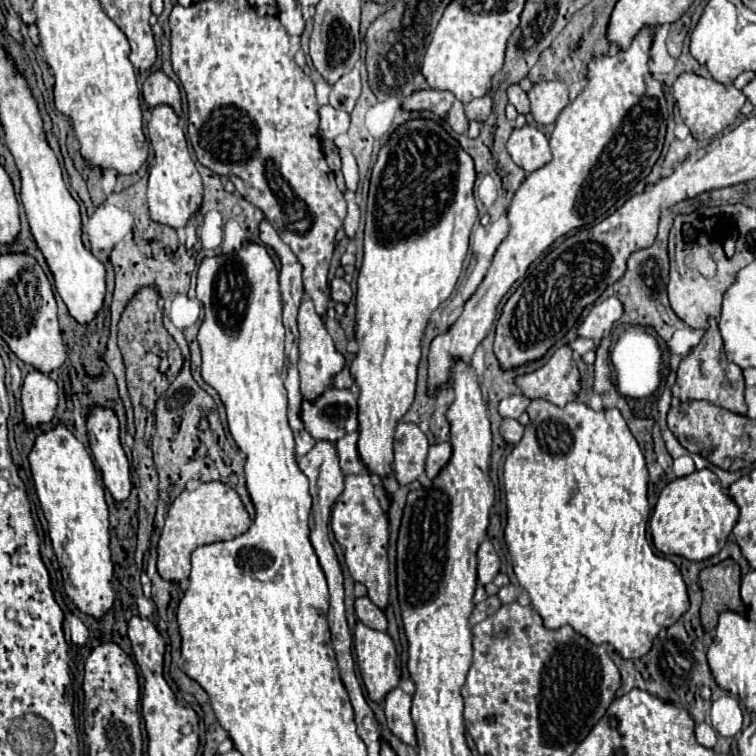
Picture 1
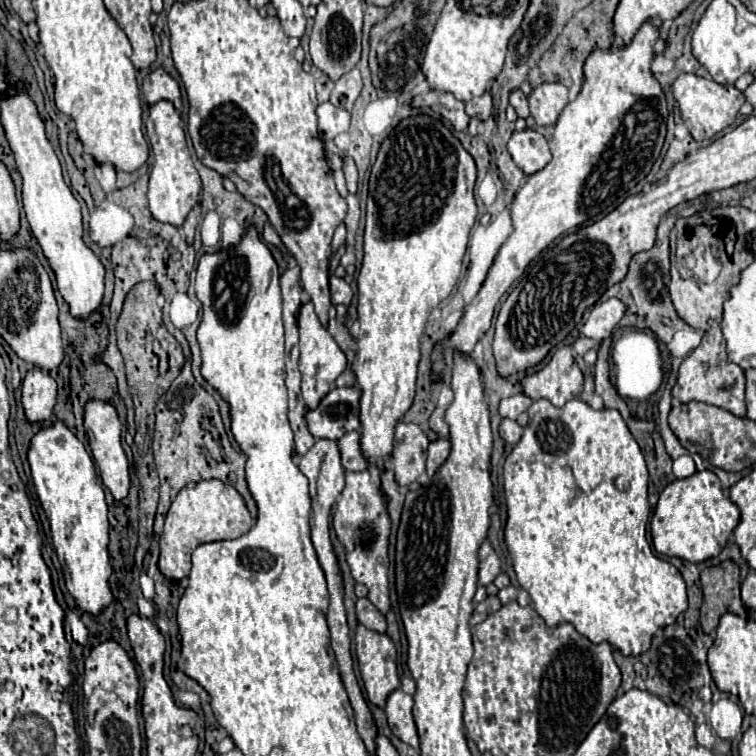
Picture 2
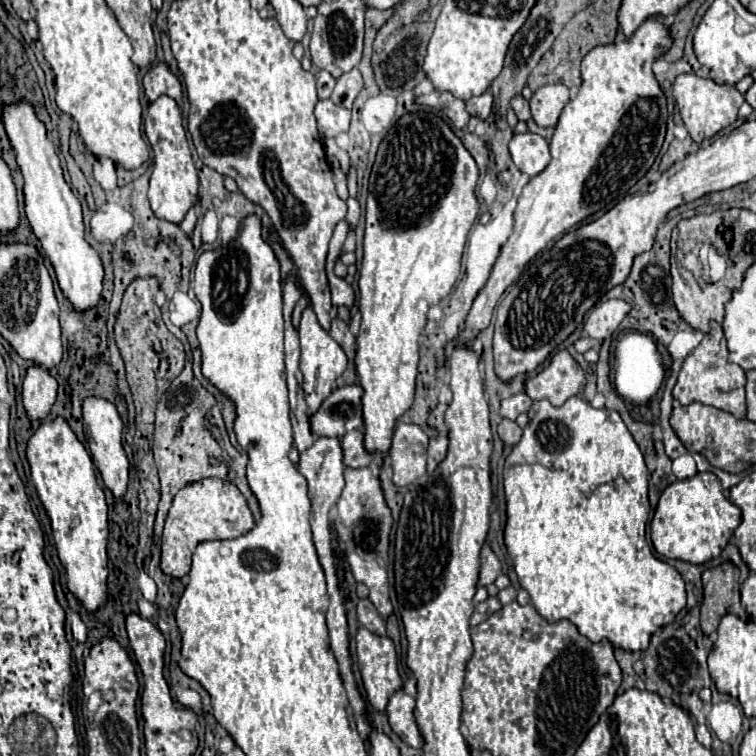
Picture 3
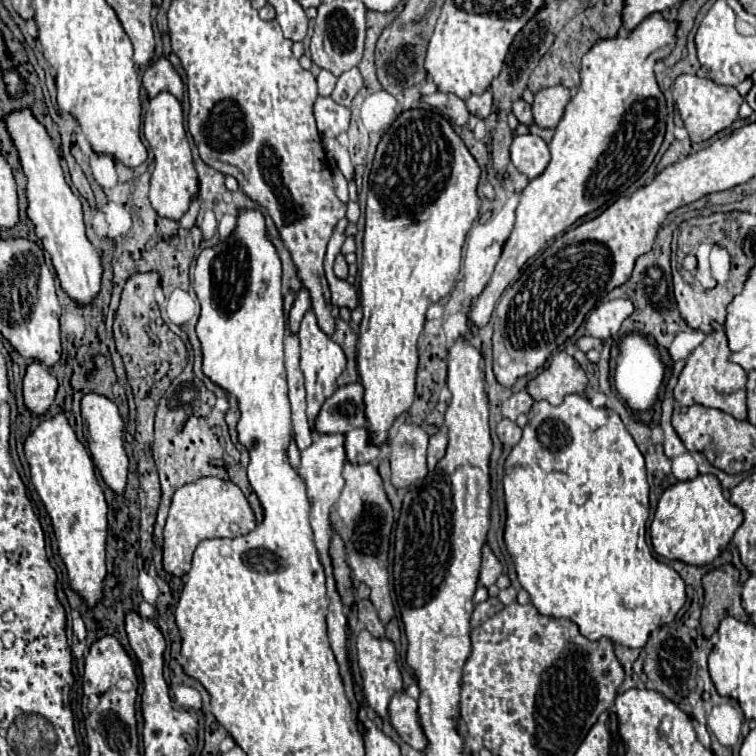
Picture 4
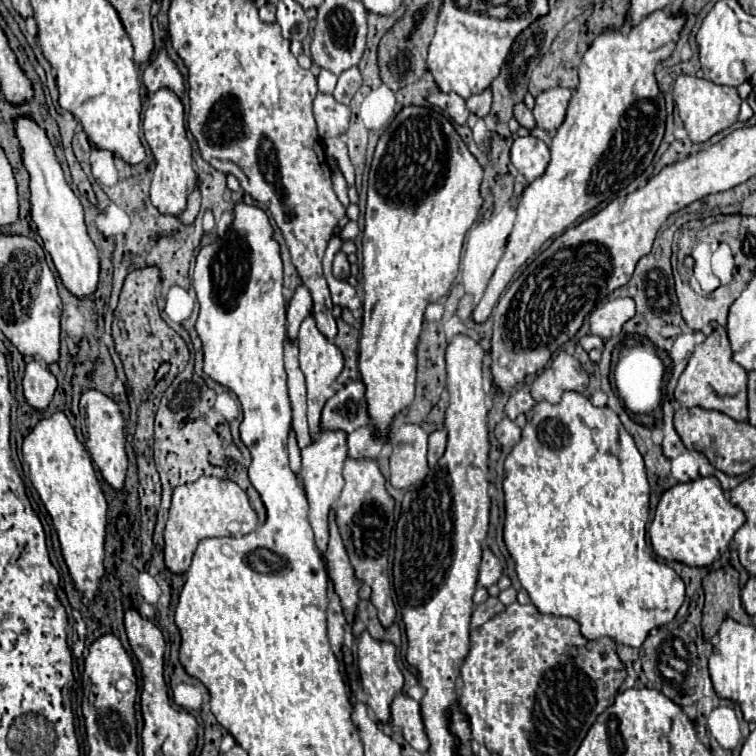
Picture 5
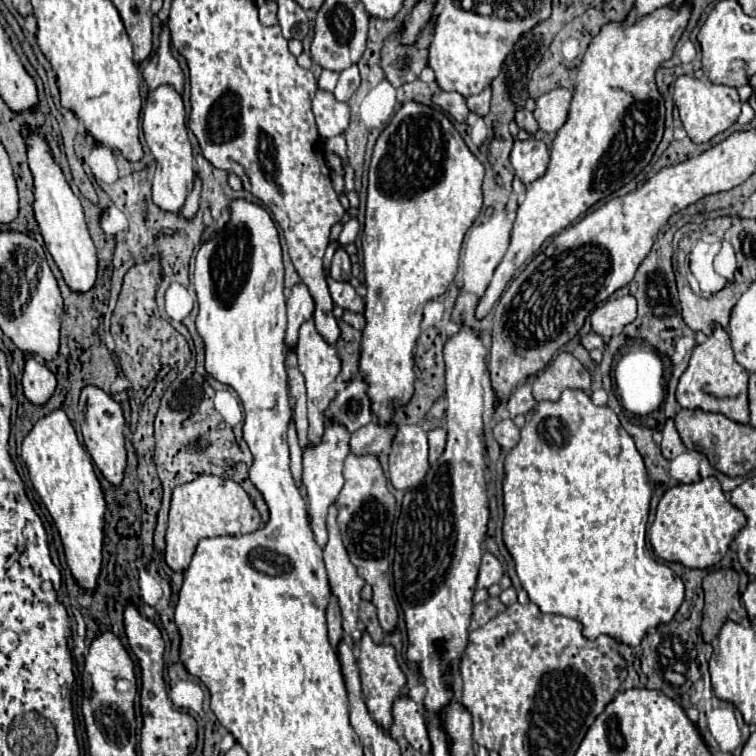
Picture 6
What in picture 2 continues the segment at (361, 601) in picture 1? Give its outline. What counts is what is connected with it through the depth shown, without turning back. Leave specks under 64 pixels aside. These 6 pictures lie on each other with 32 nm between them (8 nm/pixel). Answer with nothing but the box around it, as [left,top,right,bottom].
[356,598,386,634]

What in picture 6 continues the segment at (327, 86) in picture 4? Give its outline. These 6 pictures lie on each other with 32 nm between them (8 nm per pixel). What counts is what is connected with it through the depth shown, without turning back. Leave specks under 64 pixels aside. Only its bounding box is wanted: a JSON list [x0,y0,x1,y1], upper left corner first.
[318,70,338,90]

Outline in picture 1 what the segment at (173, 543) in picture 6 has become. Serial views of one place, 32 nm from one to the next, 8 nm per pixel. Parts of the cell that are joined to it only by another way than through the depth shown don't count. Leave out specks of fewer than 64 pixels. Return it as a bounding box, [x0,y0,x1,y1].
[158,482,252,582]

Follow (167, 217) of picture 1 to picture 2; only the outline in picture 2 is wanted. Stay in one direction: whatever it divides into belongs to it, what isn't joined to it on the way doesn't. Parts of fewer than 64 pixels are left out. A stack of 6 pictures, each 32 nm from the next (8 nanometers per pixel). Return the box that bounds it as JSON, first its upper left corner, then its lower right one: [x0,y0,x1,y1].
[146,100,202,226]

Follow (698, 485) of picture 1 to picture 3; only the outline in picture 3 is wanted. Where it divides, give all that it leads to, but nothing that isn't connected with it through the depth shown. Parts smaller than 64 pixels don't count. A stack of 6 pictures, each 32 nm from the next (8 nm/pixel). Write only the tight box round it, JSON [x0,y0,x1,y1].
[650,472,742,564]

